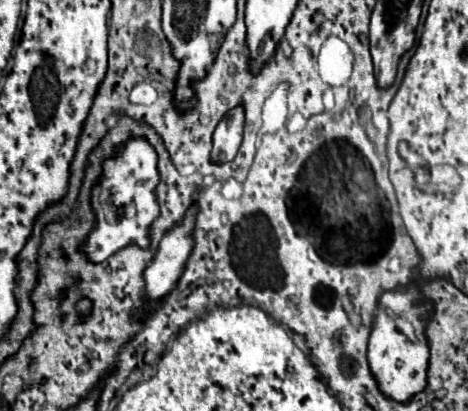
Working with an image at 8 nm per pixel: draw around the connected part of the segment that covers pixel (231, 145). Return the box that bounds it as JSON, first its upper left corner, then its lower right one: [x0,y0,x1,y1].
[212,110,244,162]

